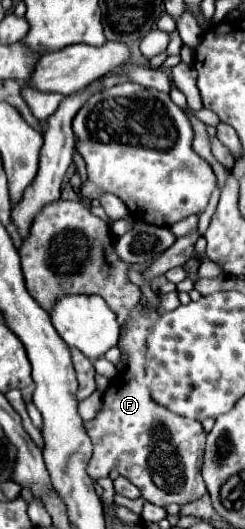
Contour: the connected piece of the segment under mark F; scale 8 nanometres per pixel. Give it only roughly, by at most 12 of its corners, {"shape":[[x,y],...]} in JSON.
{"shape":[[160,314],[122,324],[128,364],[84,422],[90,478],[110,470],[166,508],[208,494],[202,422],[164,410],[144,380]]}

